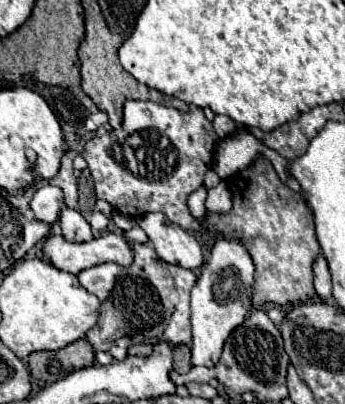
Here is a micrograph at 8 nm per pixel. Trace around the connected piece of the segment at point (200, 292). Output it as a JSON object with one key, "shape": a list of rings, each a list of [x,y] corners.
{"shape":[[[219,235],[211,247],[209,259],[201,267],[197,285],[191,291],[191,325],[193,325],[193,345],[191,363],[193,365],[215,365],[221,357],[221,349],[229,333],[239,327],[247,313],[251,311],[253,293],[253,273],[255,263],[241,239],[227,239]]]}

